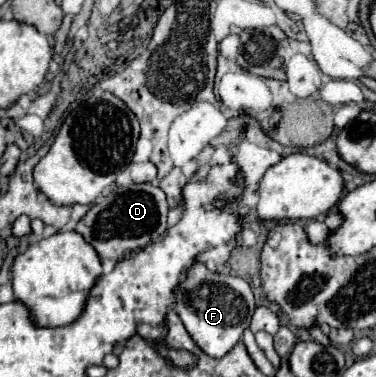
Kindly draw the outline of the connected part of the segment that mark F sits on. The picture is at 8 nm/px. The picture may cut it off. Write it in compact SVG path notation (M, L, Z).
M202 264L188 270L188 278L176 288L176 312L194 342L212 358L222 358L242 338L254 314L254 294L246 280L222 272L208 272Z

